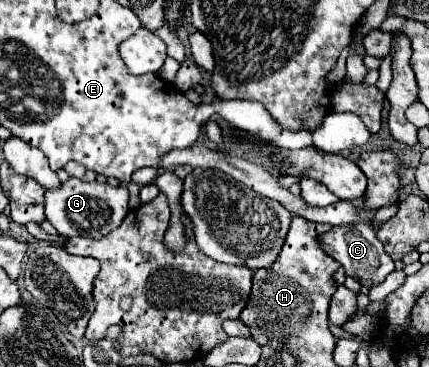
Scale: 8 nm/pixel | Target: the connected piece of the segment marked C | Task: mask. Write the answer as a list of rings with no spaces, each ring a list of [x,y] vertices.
[[[366,224],[334,226],[330,232],[320,236],[320,246],[328,256],[332,256],[344,268],[346,276],[358,280],[366,288],[384,282],[386,276],[394,270],[394,260],[386,256],[382,242],[376,238],[376,232],[372,228],[366,228]]]

